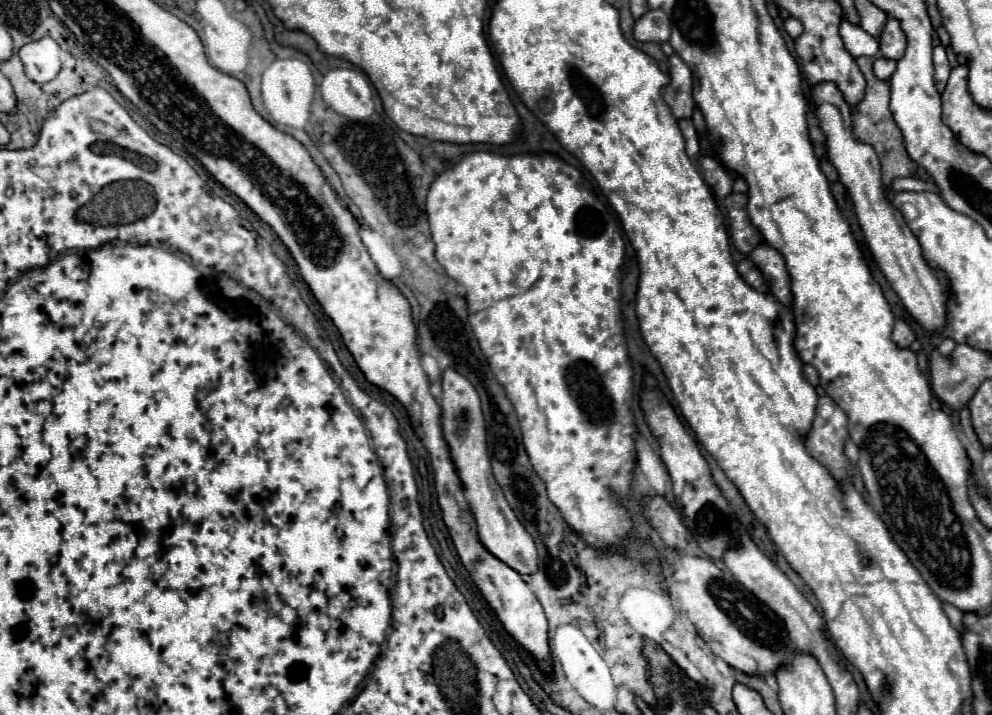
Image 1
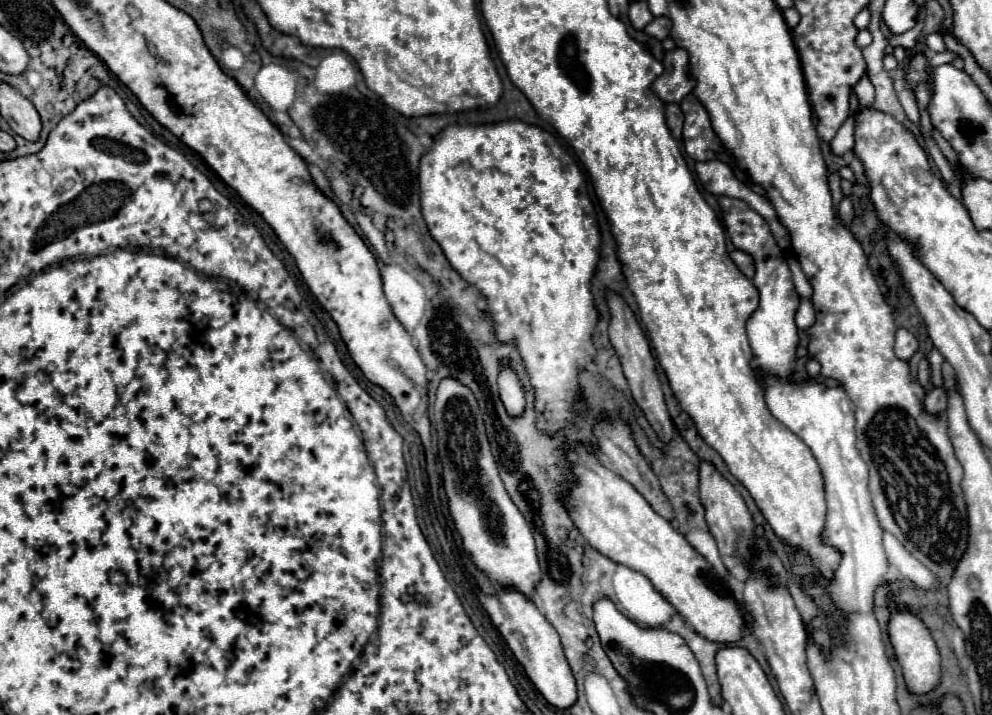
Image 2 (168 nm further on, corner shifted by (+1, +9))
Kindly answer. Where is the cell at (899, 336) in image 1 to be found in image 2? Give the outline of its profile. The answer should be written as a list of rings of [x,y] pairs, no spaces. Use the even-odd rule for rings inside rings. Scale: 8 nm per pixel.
[[[899,328],[897,330],[897,336],[895,336],[895,354],[901,358],[901,360],[909,360],[915,352],[917,352],[919,344],[917,344],[917,338],[905,330],[905,328]]]

